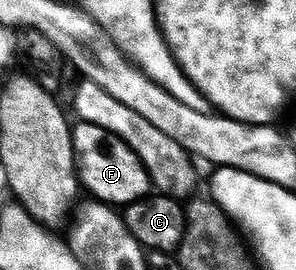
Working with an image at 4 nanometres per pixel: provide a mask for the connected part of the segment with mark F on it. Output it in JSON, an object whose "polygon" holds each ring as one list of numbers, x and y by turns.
{"polygon":[[80,121,72,130,72,145,76,149,76,167,80,184,93,198,113,207,127,207,153,192,146,167,134,155,121,137,89,121]]}

